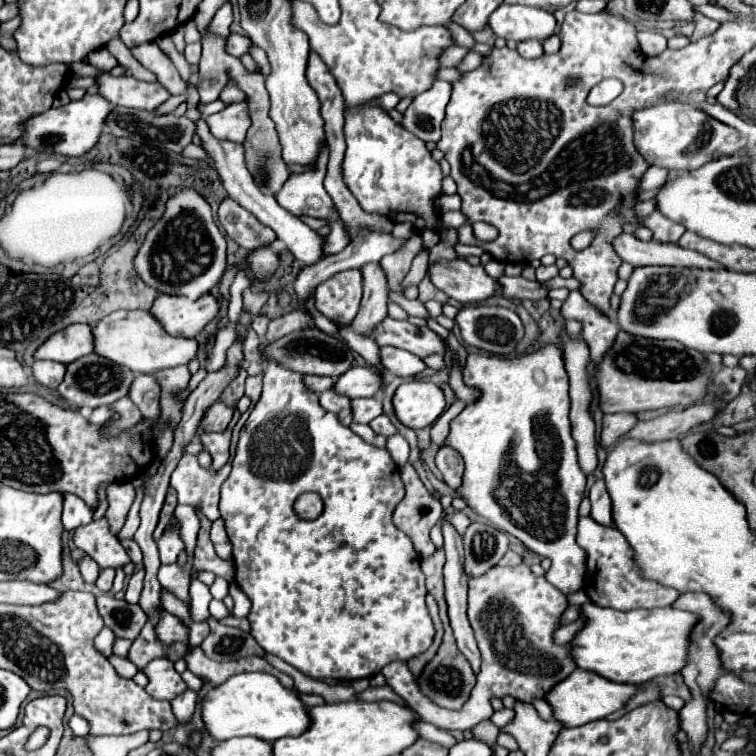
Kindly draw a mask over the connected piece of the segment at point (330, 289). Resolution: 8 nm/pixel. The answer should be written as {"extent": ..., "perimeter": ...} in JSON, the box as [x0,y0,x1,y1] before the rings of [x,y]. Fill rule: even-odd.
{"extent":[315,268,363,322],"perimeter":[[[351,268],[333,274],[329,280],[317,286],[315,306],[327,318],[335,318],[335,314],[339,314],[339,318],[347,318],[347,322],[351,322],[359,312],[361,296],[363,296],[361,270]]]}

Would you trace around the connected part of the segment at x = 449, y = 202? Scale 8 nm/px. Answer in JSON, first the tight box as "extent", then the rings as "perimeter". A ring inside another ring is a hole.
{"extent":[433,194,461,214],"perimeter":[[[457,194],[453,196],[437,196],[433,202],[433,208],[437,214],[445,214],[449,210],[459,210],[461,208],[461,198]]]}

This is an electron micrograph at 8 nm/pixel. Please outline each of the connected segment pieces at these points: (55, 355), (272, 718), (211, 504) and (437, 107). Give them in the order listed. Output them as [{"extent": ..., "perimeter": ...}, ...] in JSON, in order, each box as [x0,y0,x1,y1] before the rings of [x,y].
[{"extent":[35,324,95,362],"perimeter":[[[73,324],[65,330],[53,334],[37,352],[35,358],[39,360],[55,360],[55,362],[75,362],[81,356],[91,354],[95,348],[93,344],[93,326],[89,324]]]},{"extent":[203,672,311,742],"perimeter":[[[267,672],[235,674],[225,684],[213,688],[203,700],[203,720],[207,724],[207,732],[217,740],[255,736],[267,742],[275,742],[285,736],[301,736],[311,724],[307,706],[301,702],[299,694],[285,688]]]},{"extent":[171,454,231,522],"perimeter":[[[183,454],[181,462],[171,474],[171,488],[177,492],[179,504],[199,504],[203,514],[215,522],[219,518],[217,502],[219,502],[219,488],[223,480],[229,476],[231,464],[225,464],[219,472],[205,470],[199,466],[197,456]]]},{"extent":[403,80,451,142],"perimeter":[[[437,80],[435,86],[419,94],[403,114],[403,126],[423,142],[439,142],[445,106],[451,98],[451,84]]]}]

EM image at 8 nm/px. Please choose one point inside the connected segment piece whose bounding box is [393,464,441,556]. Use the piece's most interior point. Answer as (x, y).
(417, 512)

